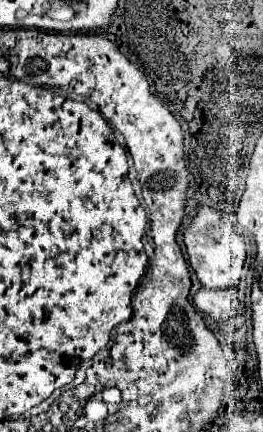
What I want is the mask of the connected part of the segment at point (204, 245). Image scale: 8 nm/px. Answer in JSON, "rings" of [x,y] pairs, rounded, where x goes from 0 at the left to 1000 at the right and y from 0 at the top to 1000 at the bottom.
{"rings":[[[745,477],[745,500],[700,532],[700,565],[715,583],[715,606],[738,620],[753,648],[783,667],[867,667],[897,662],[920,634],[935,579],[913,546],[875,537],[867,519],[844,514],[844,495],[798,477]]]}

